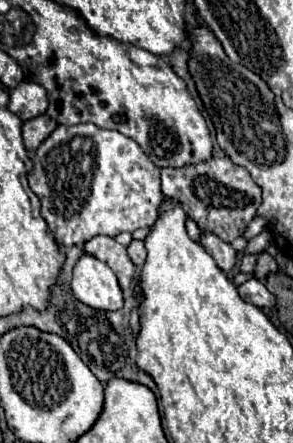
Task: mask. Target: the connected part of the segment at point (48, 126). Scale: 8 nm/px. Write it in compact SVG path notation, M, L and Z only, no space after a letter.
M41 114L37 118L31 118L27 122L23 122L23 142L25 142L25 148L29 154L35 154L37 146L55 130L57 122L51 120L47 114Z

